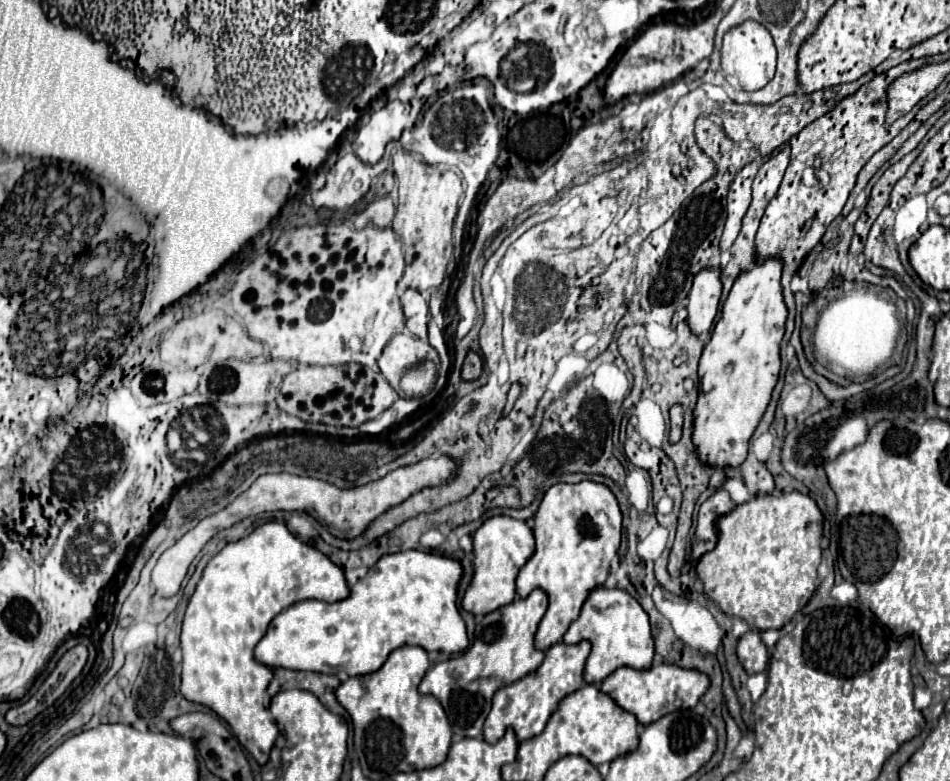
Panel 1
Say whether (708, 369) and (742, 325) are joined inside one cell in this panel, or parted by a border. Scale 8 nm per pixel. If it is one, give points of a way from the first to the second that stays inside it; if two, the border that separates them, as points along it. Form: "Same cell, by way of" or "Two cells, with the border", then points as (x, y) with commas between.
Same cell, by way of (724, 342)

